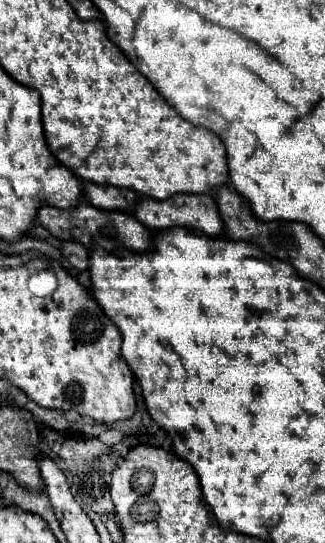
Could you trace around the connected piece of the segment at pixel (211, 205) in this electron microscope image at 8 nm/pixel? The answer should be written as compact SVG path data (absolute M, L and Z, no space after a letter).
M173 195L165 201L153 201L153 199L141 199L141 205L137 205L135 217L149 229L171 229L171 227L193 227L201 229L207 237L219 237L223 235L223 221L217 209L217 201L211 195Z

